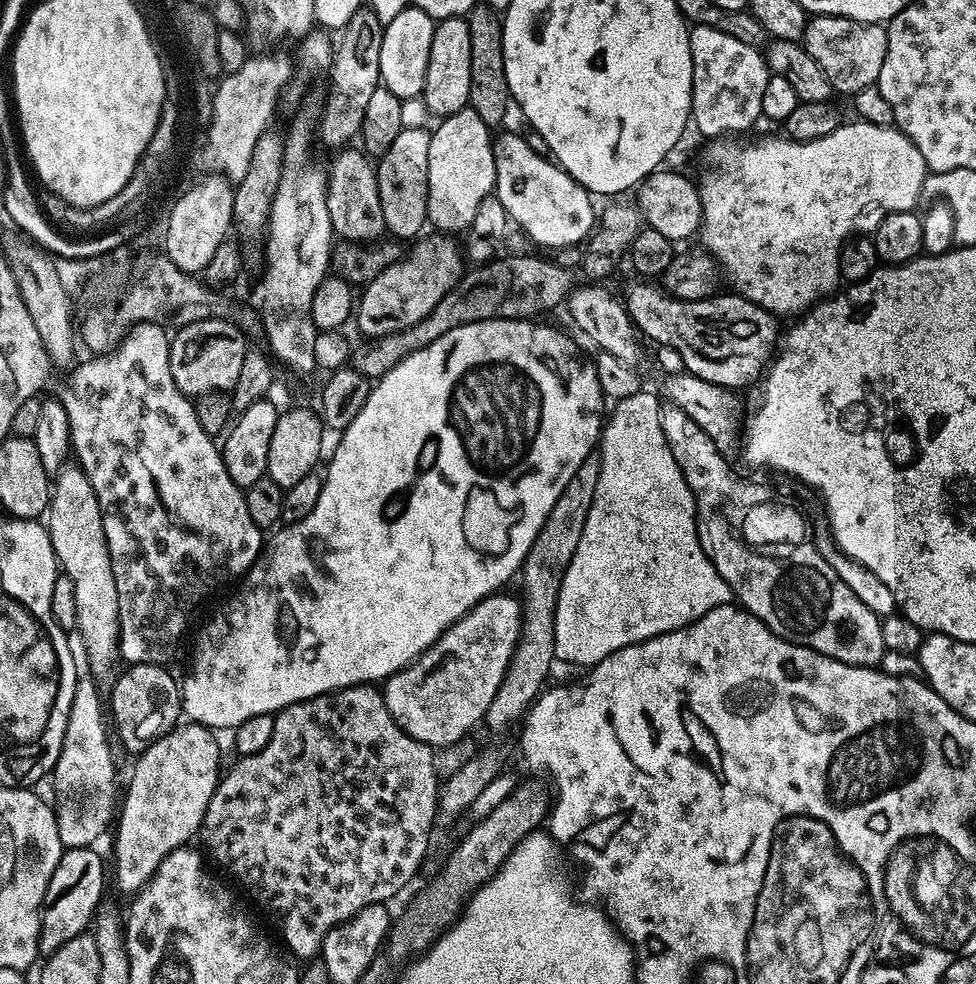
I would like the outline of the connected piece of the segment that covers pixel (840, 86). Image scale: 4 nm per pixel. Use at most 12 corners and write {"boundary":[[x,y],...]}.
{"boundary":[[813,15],[802,41],[837,93],[873,87],[884,24]]}

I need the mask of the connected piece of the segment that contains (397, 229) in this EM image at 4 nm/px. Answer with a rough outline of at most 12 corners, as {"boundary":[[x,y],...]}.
{"boundary":[[405,126],[376,164],[384,226],[428,224],[432,133]]}

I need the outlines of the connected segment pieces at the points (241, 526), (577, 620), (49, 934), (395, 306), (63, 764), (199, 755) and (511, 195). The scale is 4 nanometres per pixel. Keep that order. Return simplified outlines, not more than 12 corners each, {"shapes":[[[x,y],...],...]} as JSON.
{"shapes":[[[138,324],[77,363],[121,661],[171,665],[265,547]],[[662,400],[615,401],[557,596],[591,666],[733,603]],[[69,848],[40,914],[41,957],[89,931],[105,857]],[[417,239],[363,285],[365,337],[422,322],[460,279],[455,239]],[[77,675],[62,750],[50,780],[60,796],[116,776],[106,704]],[[213,729],[139,753],[110,872],[135,894],[202,825],[222,775]],[[497,135],[494,195],[544,248],[583,245],[588,191],[523,135]]]}

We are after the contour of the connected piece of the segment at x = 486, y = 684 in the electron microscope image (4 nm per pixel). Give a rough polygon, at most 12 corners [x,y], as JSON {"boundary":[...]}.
{"boundary":[[492,593],[385,681],[396,724],[440,750],[485,719],[522,630]]}

